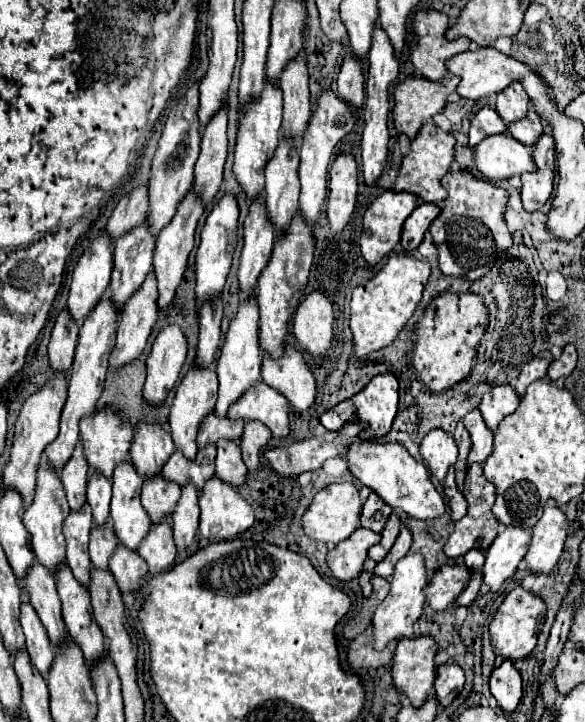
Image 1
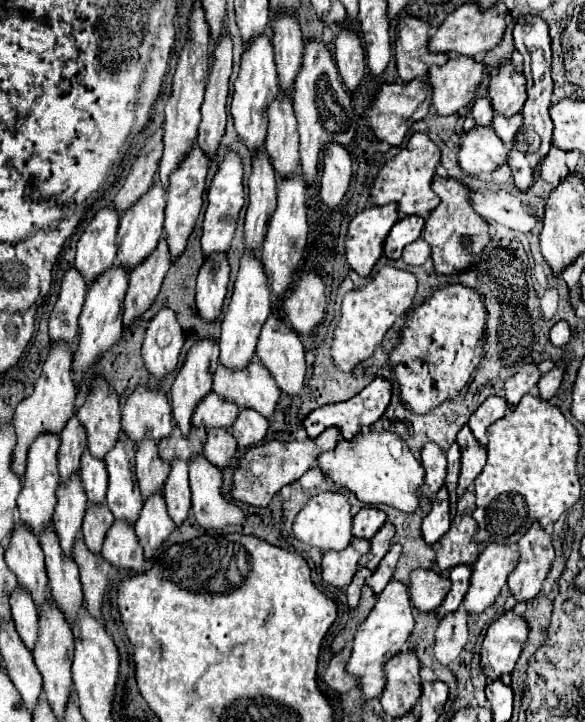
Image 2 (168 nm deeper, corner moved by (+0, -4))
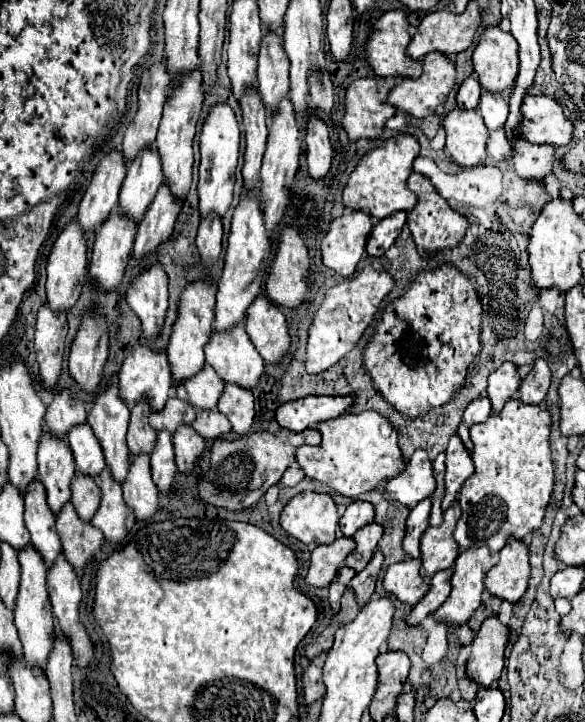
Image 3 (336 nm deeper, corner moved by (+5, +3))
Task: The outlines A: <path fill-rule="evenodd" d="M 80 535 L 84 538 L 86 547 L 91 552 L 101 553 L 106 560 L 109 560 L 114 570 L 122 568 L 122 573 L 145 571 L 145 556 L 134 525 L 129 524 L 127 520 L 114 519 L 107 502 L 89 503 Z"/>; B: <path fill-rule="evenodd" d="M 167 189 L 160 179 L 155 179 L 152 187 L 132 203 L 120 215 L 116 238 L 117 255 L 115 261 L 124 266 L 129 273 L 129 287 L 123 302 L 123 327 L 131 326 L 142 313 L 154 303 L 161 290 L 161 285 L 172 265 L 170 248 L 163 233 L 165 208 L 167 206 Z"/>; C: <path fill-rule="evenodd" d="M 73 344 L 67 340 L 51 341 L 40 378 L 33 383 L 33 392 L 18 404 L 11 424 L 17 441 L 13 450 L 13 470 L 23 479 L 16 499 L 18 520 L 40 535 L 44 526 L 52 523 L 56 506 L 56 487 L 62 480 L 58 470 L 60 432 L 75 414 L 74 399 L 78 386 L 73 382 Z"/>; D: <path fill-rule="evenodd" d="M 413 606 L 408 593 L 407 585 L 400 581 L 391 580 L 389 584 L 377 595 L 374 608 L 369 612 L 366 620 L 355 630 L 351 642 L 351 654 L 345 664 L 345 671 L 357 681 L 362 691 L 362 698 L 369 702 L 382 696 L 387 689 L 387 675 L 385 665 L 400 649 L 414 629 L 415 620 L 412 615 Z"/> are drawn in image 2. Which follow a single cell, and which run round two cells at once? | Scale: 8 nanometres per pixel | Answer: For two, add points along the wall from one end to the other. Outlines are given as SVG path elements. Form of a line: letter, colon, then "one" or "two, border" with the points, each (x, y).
A: two, border (115, 519), (104, 533), (101, 552)
B: two, border (163, 235), (157, 240), (155, 248), (128, 272)
C: two, border (59, 434), (52, 431), (43, 431), (28, 445), (24, 460), (23, 478)
D: one

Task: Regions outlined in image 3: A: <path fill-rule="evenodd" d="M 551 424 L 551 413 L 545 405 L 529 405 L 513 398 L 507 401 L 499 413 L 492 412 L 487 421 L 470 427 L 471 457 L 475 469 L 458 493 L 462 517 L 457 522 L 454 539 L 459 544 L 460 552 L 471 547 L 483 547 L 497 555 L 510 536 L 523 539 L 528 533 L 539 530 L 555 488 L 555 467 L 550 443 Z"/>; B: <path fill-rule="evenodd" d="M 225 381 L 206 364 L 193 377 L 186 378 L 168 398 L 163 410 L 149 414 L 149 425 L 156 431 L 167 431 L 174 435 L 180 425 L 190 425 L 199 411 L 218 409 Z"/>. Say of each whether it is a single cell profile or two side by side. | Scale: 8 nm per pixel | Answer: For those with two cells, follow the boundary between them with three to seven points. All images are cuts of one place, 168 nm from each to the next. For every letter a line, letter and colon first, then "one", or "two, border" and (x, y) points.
A: one
B: two, border (174, 394), (185, 400), (197, 411)

